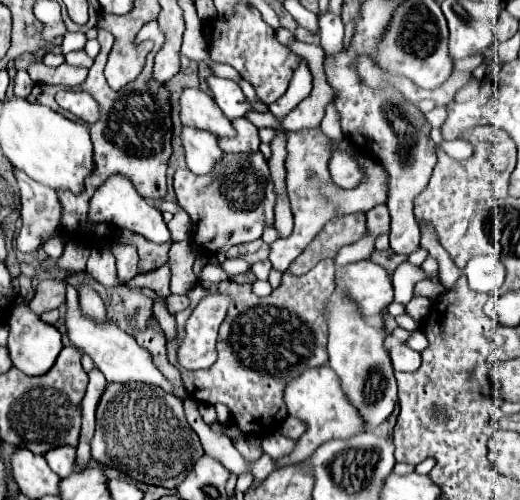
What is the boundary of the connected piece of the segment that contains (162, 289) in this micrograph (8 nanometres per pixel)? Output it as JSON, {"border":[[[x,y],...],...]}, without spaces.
{"border":[[[162,265],[146,275],[136,275],[134,281],[128,283],[128,287],[150,287],[158,297],[170,295],[170,267]]]}

